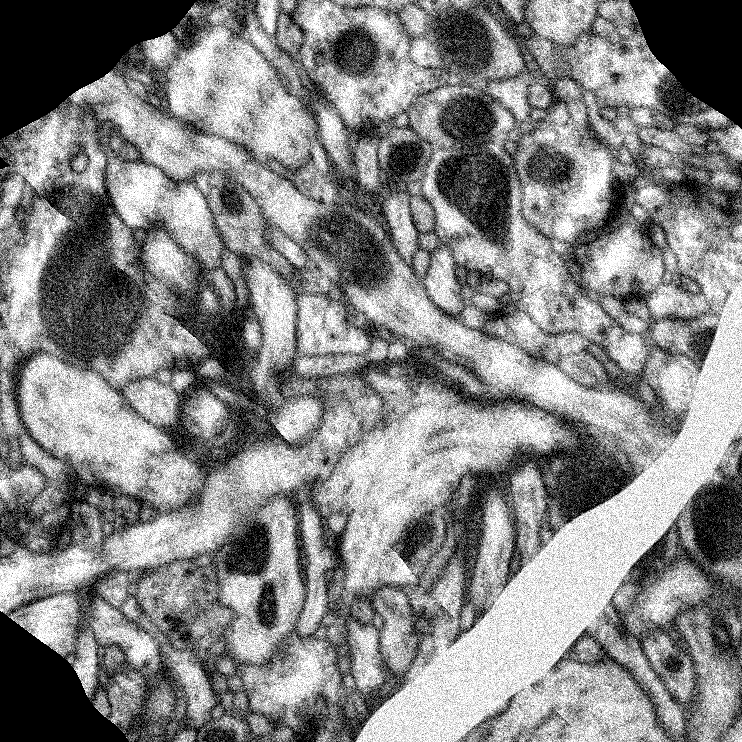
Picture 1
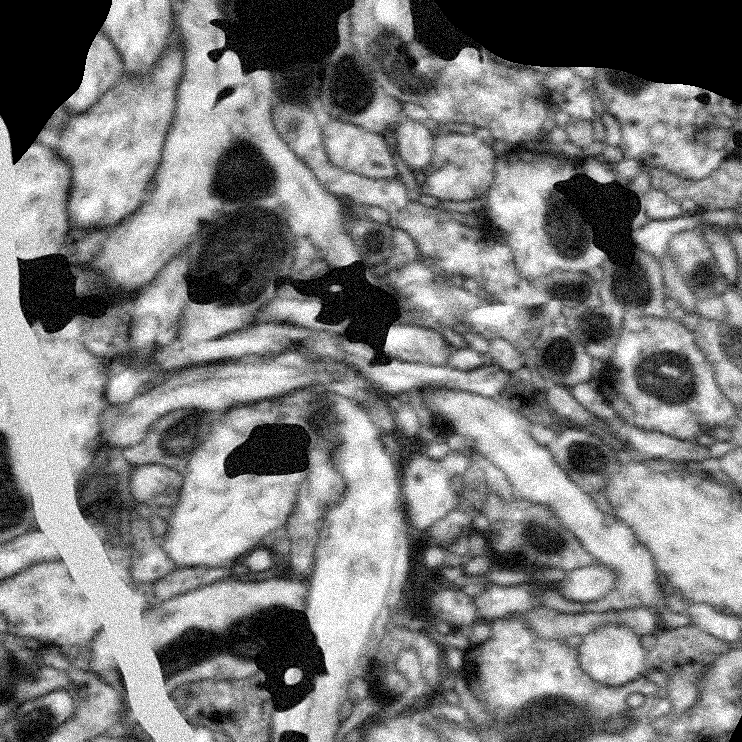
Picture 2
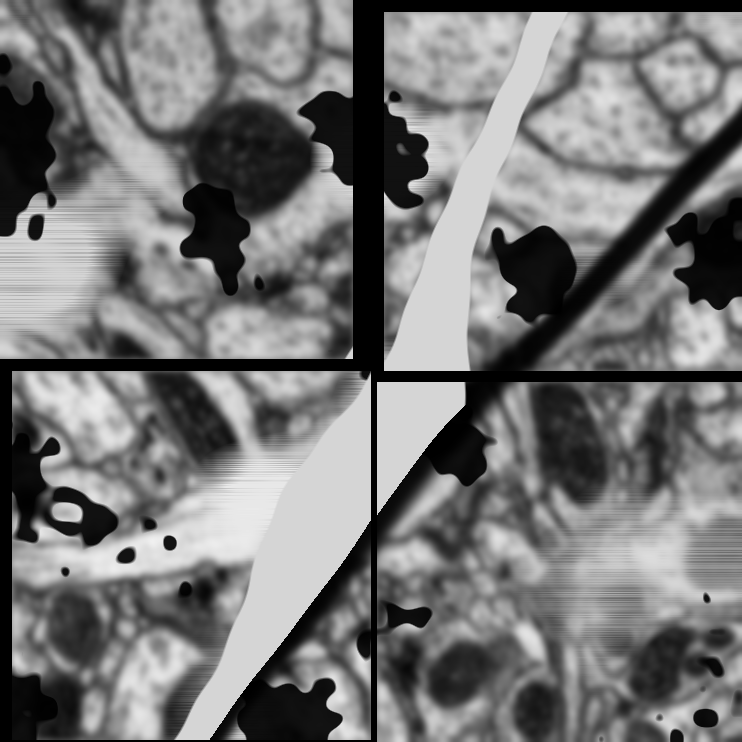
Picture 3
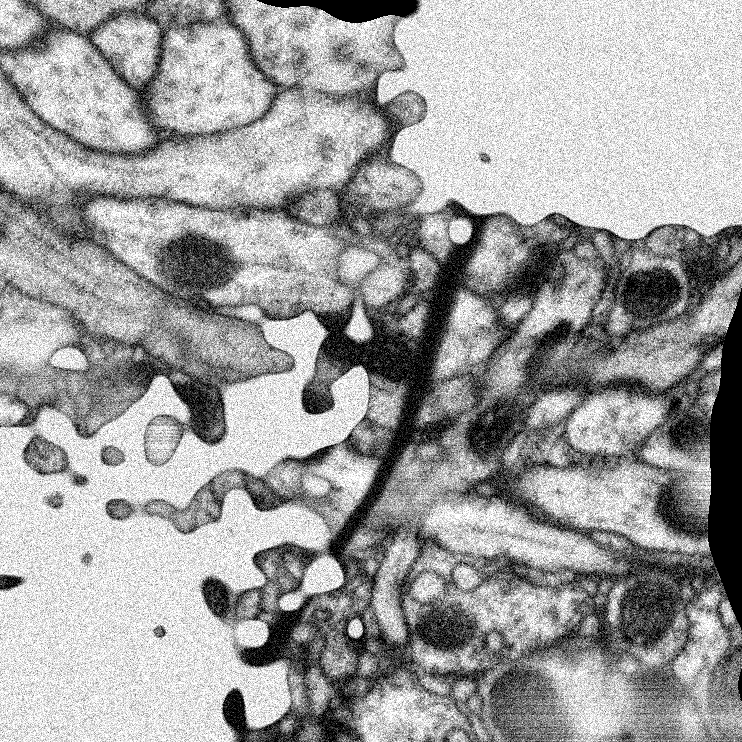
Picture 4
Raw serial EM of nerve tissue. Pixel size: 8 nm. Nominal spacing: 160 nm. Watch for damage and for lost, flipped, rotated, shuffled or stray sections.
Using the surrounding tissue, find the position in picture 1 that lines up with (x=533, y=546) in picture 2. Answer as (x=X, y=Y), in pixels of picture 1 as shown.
(x=245, y=240)

